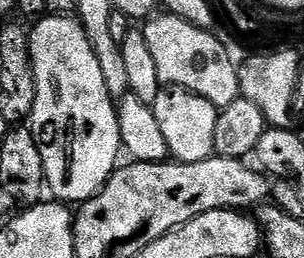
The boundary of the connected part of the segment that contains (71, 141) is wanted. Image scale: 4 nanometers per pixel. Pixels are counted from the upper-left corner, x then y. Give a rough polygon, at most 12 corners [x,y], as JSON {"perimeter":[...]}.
{"perimeter":[[78,17],[29,33],[29,125],[64,204],[101,192],[119,111]]}

